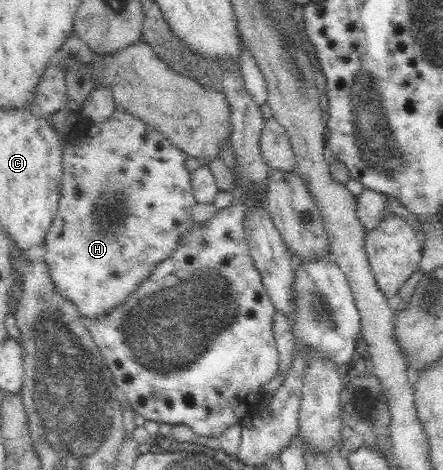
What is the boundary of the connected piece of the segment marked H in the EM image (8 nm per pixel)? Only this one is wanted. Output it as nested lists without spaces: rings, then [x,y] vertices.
[[[121,104],[115,105],[114,113],[111,113],[110,117],[106,117],[102,121],[92,121],[92,125],[88,125],[88,133],[85,138],[80,138],[78,141],[68,140],[65,143],[60,139],[60,145],[62,148],[61,197],[58,215],[54,217],[50,231],[45,237],[45,262],[48,275],[55,283],[56,291],[63,298],[72,301],[82,317],[96,320],[125,304],[127,299],[153,274],[158,265],[162,265],[170,257],[174,257],[174,253],[182,247],[182,242],[187,235],[198,227],[192,217],[194,205],[198,202],[196,202],[192,186],[192,172],[188,169],[189,155],[176,145],[164,131]]]

